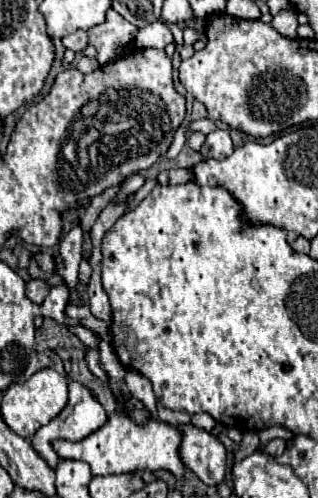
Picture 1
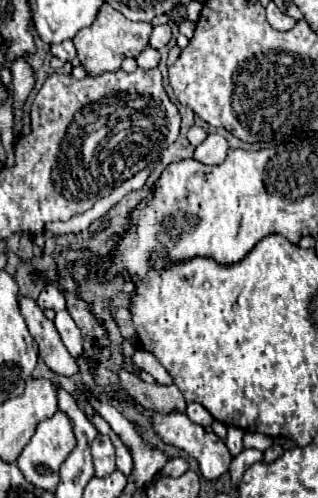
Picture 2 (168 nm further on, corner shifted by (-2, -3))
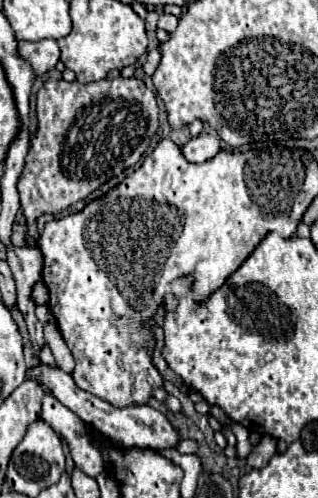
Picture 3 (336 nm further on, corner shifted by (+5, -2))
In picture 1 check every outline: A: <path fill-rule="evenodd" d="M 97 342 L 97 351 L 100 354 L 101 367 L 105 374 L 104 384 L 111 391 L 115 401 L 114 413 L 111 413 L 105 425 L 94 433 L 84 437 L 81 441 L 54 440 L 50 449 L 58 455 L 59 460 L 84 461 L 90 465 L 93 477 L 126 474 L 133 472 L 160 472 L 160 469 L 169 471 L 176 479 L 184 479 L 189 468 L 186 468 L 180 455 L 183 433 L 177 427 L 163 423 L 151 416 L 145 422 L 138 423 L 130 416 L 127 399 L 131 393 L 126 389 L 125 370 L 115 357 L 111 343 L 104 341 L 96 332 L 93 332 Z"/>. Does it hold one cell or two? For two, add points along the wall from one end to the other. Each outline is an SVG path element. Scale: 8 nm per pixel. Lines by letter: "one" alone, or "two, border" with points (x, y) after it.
A: one

